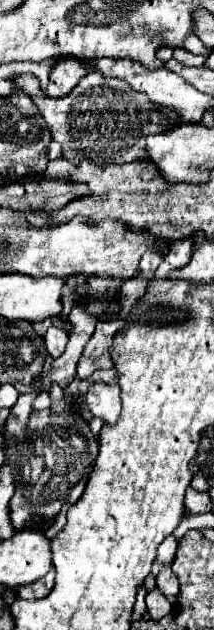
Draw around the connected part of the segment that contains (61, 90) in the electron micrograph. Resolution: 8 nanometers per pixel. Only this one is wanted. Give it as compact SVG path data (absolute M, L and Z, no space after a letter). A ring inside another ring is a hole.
M77 57L61 59L55 63L55 67L49 73L49 85L45 93L49 97L65 97L79 83L79 79L91 71L93 71L91 63L87 63L85 59Z

